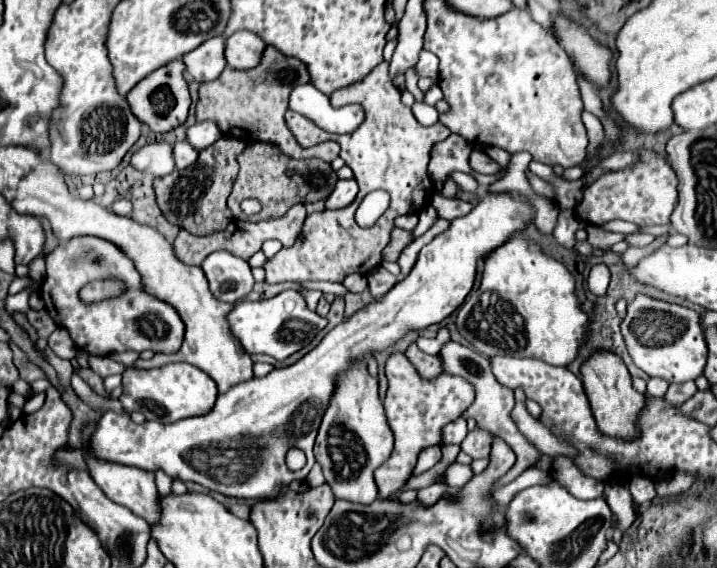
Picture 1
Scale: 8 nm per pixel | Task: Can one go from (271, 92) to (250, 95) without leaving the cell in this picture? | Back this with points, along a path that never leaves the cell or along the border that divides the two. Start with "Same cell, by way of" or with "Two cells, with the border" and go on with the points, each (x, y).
Same cell, by way of (260, 90)

